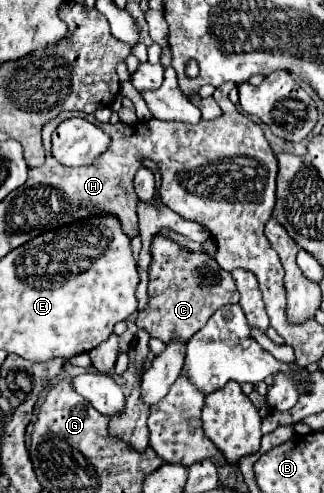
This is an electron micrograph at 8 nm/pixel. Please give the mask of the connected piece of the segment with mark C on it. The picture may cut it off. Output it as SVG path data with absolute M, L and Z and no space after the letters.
M160 234L152 240L152 264L148 274L148 304L138 312L136 326L146 330L152 338L160 338L162 342L168 342L174 334L182 340L188 340L218 308L238 302L238 290L230 272L222 270L214 258L202 252L184 250Z

